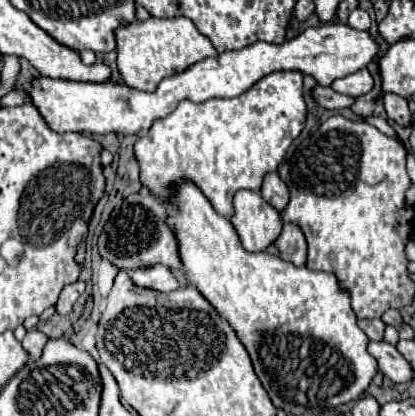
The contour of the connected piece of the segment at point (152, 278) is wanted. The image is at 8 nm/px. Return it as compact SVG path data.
M153 265L153 267L147 267L147 269L135 269L135 271L131 271L131 281L137 287L149 287L149 289L163 291L163 293L179 287L171 269L163 267L163 265Z

